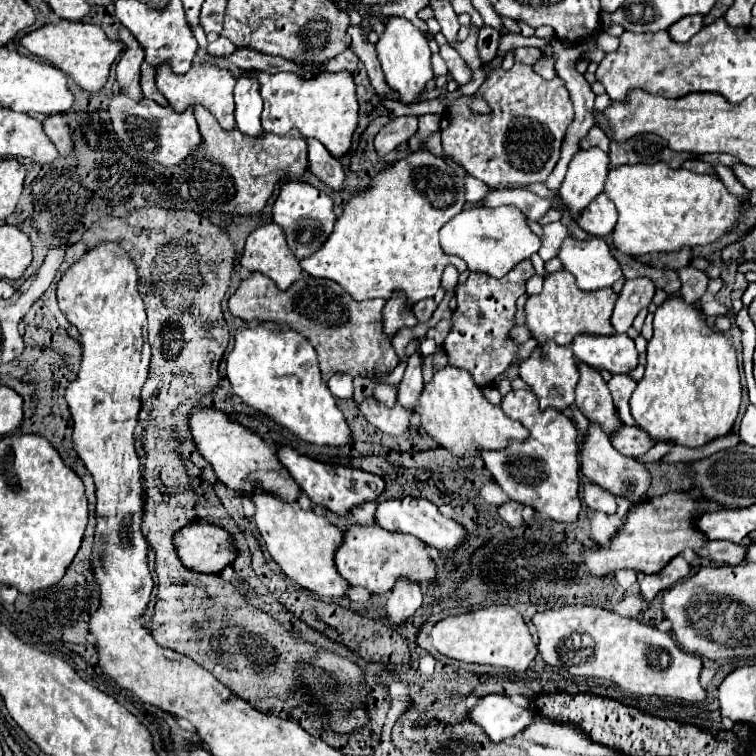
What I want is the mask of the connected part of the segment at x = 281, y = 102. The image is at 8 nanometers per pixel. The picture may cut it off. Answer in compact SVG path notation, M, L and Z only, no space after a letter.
M258 72L256 80L260 84L260 96L264 100L262 128L268 134L286 134L292 128L300 130L304 138L320 140L334 158L348 154L352 146L352 136L358 126L358 100L356 86L350 72L320 74L314 82L302 82L298 74L280 72L266 74Z

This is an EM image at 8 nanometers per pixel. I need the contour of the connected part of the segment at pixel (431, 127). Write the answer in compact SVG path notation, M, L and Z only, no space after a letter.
M438 114L420 116L420 126L418 126L420 140L426 140L432 132L438 132L440 130L440 120L442 120L442 116L438 116Z

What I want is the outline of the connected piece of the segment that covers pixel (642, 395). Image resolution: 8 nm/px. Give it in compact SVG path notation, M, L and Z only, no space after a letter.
M670 296L654 314L654 336L648 342L646 374L630 398L630 410L636 426L648 432L654 442L674 442L680 446L698 448L714 438L726 436L732 430L738 418L740 394L736 352L728 336L706 326L696 304L684 302L680 296Z

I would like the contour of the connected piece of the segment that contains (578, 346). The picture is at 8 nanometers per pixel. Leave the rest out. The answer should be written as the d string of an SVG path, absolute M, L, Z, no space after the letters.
M626 334L614 336L590 336L574 340L574 356L596 370L608 370L610 374L630 374L638 366L638 352L634 340Z

